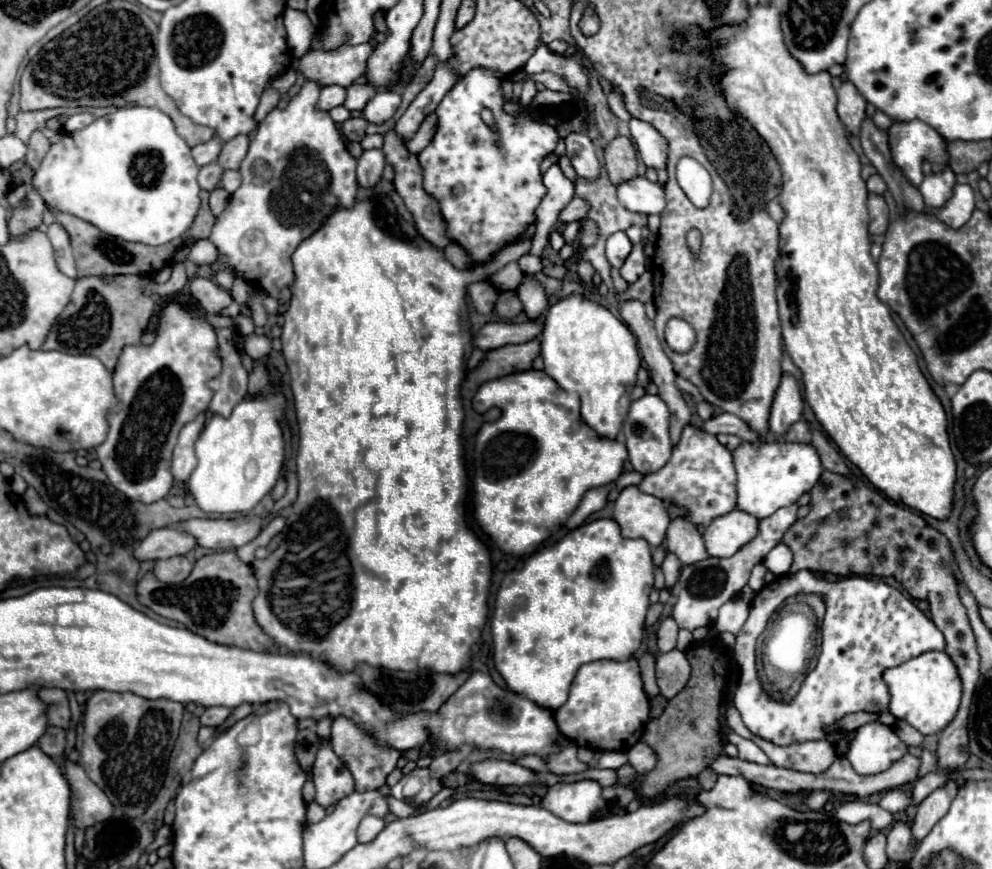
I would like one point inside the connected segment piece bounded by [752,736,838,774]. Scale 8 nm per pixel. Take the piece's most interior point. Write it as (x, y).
(816, 756)

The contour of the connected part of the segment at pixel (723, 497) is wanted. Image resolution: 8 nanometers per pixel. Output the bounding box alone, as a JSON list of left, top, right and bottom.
[638,426,736,528]

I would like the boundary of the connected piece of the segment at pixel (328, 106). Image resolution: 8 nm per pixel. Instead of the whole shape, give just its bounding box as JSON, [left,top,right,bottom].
[318,86,346,110]

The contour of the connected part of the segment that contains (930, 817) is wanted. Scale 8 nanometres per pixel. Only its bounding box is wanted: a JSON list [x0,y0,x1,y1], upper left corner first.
[912,780,956,846]

